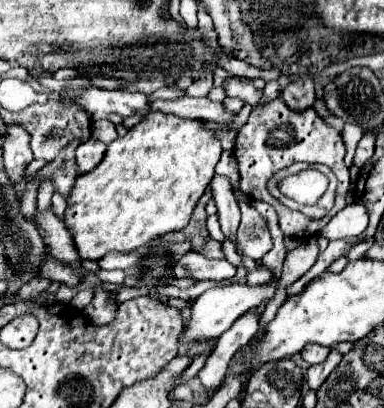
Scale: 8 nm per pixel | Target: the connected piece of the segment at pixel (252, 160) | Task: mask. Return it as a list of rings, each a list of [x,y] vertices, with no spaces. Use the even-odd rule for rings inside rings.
[[[275,99],[271,103],[267,103],[265,107],[253,109],[249,121],[239,129],[237,133],[237,143],[235,143],[235,157],[239,161],[239,173],[241,173],[241,191],[255,199],[255,201],[265,201],[269,205],[275,207],[277,215],[279,215],[279,227],[285,233],[285,237],[295,237],[301,239],[305,235],[313,237],[315,233],[319,233],[329,219],[339,213],[347,203],[347,191],[349,191],[349,169],[343,163],[345,157],[345,143],[341,139],[341,135],[325,125],[325,121],[315,113],[315,109],[309,109],[309,113],[293,113],[281,99]],[[297,161],[307,161],[307,163],[325,163],[327,167],[333,169],[333,173],[339,179],[339,191],[335,197],[335,207],[331,209],[331,213],[325,219],[313,221],[309,217],[305,217],[299,211],[291,211],[287,207],[283,207],[275,197],[269,195],[267,191],[267,181],[269,181],[269,173],[279,171],[281,167],[289,167]]]

